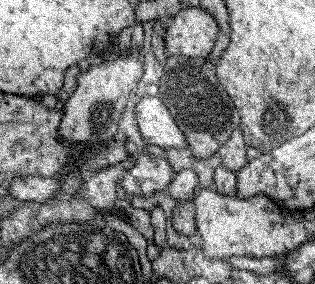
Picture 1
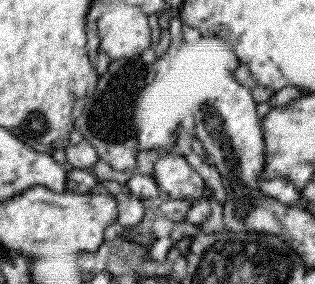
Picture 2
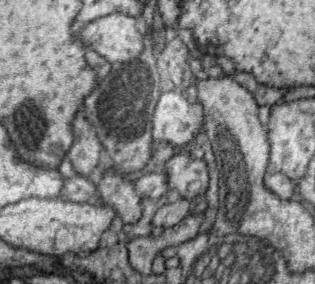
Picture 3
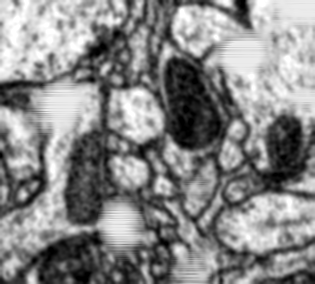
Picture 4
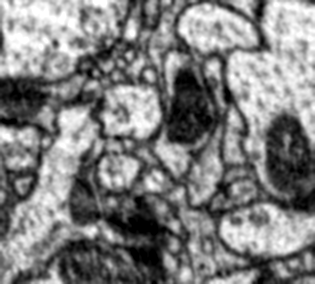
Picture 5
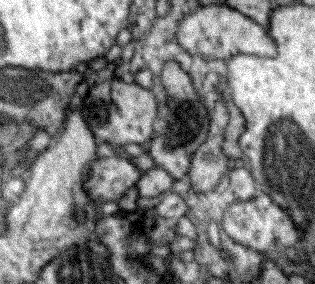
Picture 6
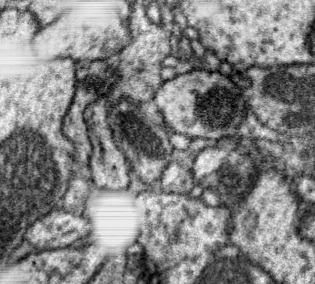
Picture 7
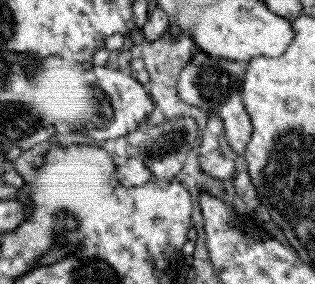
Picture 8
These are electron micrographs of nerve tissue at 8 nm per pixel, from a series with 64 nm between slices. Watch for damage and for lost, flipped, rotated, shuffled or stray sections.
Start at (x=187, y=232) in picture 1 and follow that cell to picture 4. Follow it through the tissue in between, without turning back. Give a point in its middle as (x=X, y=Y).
(x=200, y=193)

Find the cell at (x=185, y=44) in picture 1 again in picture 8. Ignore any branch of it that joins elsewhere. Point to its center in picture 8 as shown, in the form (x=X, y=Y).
(x=234, y=28)

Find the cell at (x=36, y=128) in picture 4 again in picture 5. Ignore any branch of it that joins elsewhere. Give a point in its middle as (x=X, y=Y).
(x=18, y=144)

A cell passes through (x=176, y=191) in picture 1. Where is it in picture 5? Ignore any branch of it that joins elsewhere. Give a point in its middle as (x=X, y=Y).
(x=156, y=181)

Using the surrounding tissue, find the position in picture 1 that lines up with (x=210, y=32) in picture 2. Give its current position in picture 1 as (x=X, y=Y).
(x=111, y=36)

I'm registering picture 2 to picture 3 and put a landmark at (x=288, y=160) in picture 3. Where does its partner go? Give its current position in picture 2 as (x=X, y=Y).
(x=292, y=162)

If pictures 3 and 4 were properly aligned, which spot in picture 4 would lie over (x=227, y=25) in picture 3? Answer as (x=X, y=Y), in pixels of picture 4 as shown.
(x=85, y=24)

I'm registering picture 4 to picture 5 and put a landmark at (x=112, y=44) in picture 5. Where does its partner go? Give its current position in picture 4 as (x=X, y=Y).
(x=112, y=39)

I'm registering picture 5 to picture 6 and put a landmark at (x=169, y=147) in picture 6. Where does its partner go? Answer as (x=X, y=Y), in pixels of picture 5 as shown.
(x=167, y=144)

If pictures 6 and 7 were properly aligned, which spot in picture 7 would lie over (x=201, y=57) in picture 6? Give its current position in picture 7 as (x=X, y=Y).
(x=113, y=55)

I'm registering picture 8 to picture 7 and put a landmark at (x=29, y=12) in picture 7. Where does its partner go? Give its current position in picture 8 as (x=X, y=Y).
(x=290, y=4)

